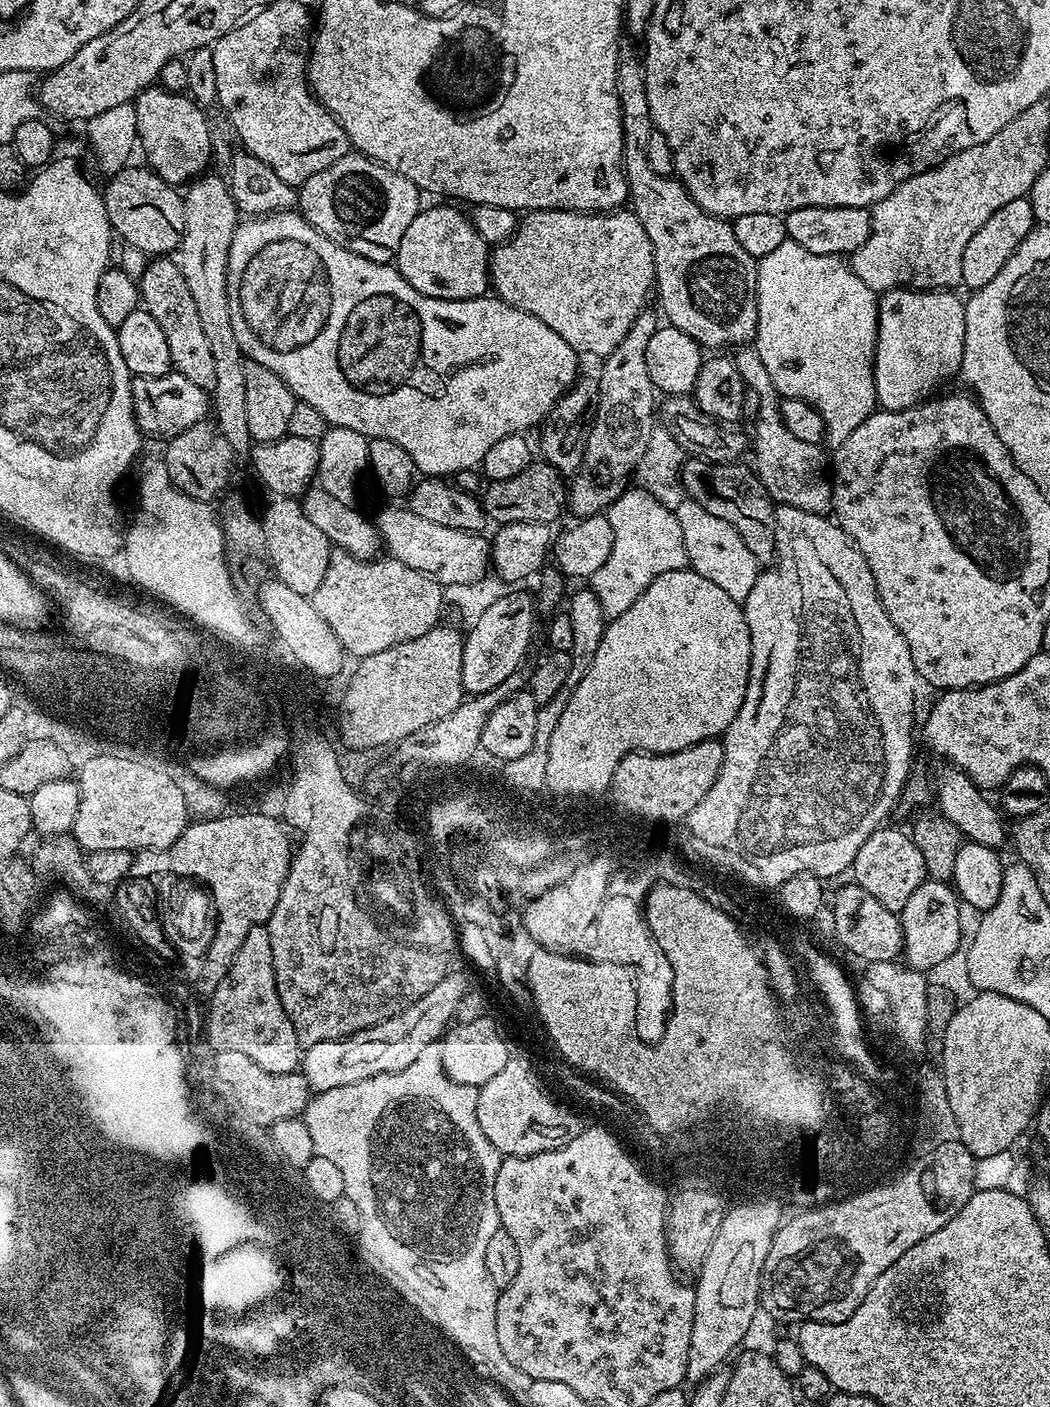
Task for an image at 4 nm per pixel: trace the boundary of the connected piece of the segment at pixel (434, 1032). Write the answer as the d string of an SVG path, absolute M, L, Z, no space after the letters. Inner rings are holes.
M450 970L418 1002L406 1006L397 1016L378 1022L369 1028L363 1028L343 1040L327 1040L311 1045L302 1056L302 1074L308 1080L309 1089L325 1092L331 1088L341 1088L357 1080L383 1076L389 1072L401 1072L418 1058L418 1054L427 1052L443 1037L456 1019L458 1002L462 1002L465 989L460 985L460 976L456 970Z

